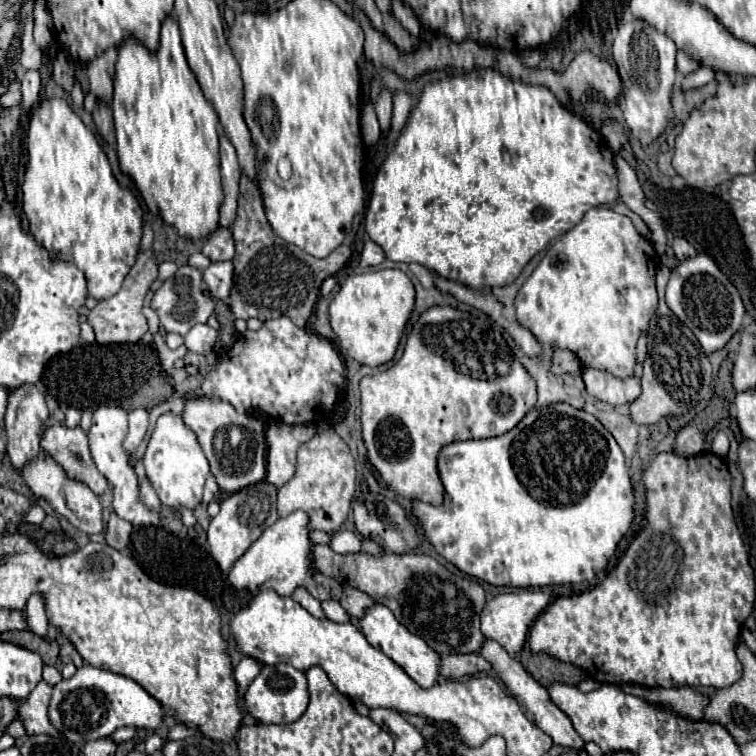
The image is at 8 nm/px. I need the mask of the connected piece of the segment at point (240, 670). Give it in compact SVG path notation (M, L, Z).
M242 658L240 660L240 664L234 670L234 680L236 680L236 686L238 686L238 694L240 696L244 696L246 688L258 676L260 670L262 670L262 666L258 666L258 662L250 662L250 658Z

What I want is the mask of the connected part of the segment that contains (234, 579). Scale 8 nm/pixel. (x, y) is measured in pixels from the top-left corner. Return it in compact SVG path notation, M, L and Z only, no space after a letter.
M302 510L276 520L270 528L262 532L262 536L246 550L242 558L238 558L228 574L228 582L236 590L274 590L278 596L292 596L298 586L306 586L308 592L318 600L340 598L342 586L334 578L326 578L322 574L312 576L308 570L312 542L308 538L306 514Z

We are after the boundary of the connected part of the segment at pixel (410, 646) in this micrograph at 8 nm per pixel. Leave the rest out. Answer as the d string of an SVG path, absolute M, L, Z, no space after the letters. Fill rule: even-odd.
M382 604L372 606L366 612L366 616L360 620L360 626L362 626L362 634L366 636L366 640L374 648L382 650L388 658L392 658L414 682L418 682L422 688L430 688L436 684L436 680L440 676L440 654L436 650L432 650L420 636L412 634L404 624L400 624L390 608L386 608Z

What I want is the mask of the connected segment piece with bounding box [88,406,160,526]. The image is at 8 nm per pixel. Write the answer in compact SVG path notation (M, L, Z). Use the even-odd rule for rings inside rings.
M100 406L98 410L94 410L92 414L92 425L88 430L88 438L90 438L90 452L92 458L96 462L96 468L108 478L108 482L114 488L114 502L112 508L114 512L132 522L132 524L160 524L158 514L146 510L146 506L142 506L142 502L138 502L138 482L136 482L136 474L134 468L128 464L126 454L122 454L122 442L126 438L126 430L128 430L128 414L126 410L118 408L118 406Z

